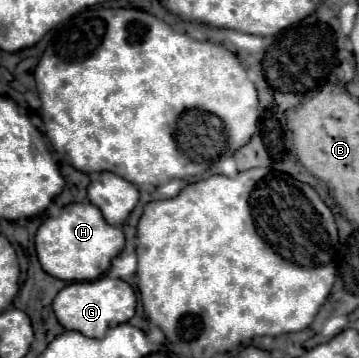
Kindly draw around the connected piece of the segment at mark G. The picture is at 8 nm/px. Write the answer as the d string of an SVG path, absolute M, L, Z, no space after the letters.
M100 277L96 281L82 281L82 283L70 283L68 287L64 287L54 303L52 309L60 321L60 325L64 329L72 329L78 331L86 337L94 337L100 339L104 337L108 327L126 323L134 317L134 309L136 309L136 293L134 289L122 281L122 279L112 279L112 277Z

